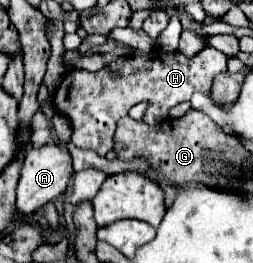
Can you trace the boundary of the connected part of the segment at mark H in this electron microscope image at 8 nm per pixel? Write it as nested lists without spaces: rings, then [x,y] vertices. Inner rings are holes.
[[[205,47],[195,57],[187,57],[179,51],[175,53],[165,53],[159,49],[153,49],[151,53],[135,51],[131,57],[119,59],[97,73],[89,73],[85,69],[69,71],[63,77],[59,89],[55,91],[53,105],[55,111],[69,117],[73,127],[71,141],[75,143],[75,147],[93,149],[99,155],[107,155],[113,149],[113,133],[117,121],[125,117],[133,105],[145,101],[149,107],[145,109],[143,121],[147,125],[157,125],[159,119],[167,117],[167,111],[173,105],[189,101],[193,93],[209,95],[213,77],[219,71],[227,71],[225,63],[227,63],[225,53],[213,47]],[[113,69],[119,71],[117,79],[111,77]]]

